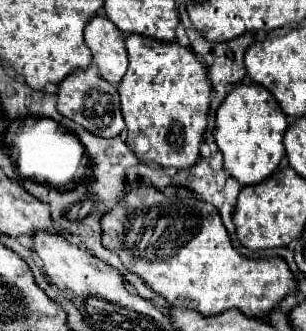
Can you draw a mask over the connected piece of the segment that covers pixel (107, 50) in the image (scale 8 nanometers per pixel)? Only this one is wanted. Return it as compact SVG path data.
M95 16L85 28L85 44L89 46L89 50L93 54L93 64L99 68L101 78L107 80L109 84L117 86L127 72L127 50L125 50L123 34L117 30L117 26L103 16Z

